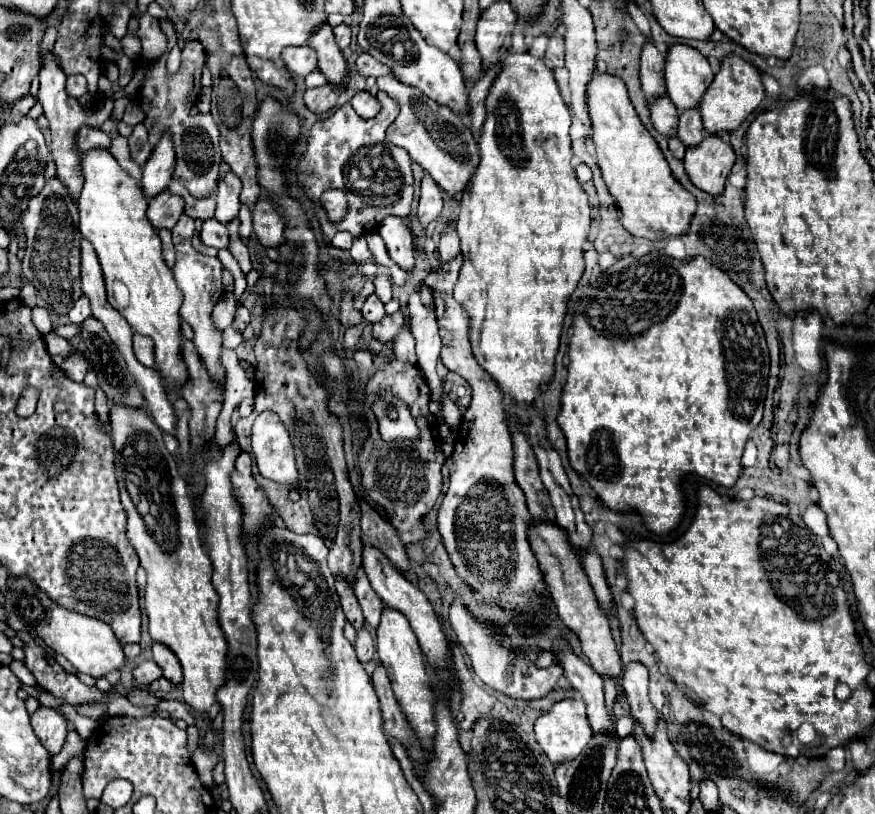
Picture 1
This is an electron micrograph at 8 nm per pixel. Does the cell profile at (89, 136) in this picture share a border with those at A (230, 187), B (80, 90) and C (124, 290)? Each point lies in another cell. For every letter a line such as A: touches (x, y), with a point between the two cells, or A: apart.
A: apart
B: apart
C: touches (95, 146)

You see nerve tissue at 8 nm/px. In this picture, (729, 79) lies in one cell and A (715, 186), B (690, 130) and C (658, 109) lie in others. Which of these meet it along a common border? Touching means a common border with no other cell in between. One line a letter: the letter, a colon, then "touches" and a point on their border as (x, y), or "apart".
A: touches (715, 133)
B: touches (701, 120)
C: apart

